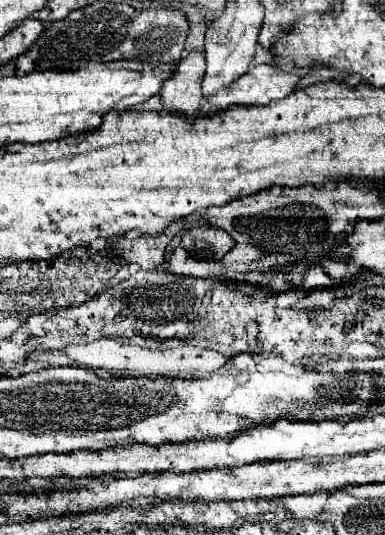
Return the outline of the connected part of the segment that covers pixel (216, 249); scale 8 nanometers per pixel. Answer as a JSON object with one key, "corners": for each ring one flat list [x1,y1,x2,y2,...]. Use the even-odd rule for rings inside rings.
{"corners":[[198,227,182,235,182,247,194,259,220,261,234,247,234,239,218,227]]}

